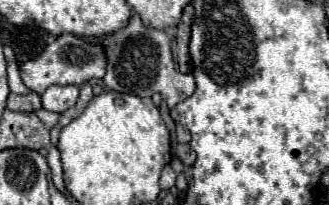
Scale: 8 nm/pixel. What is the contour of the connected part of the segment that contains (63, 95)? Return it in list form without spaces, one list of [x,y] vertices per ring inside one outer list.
[[[53,85],[49,87],[41,99],[43,99],[43,109],[47,111],[55,111],[55,113],[63,113],[67,111],[69,107],[75,105],[79,97],[79,87],[73,87],[73,85],[67,85],[67,87],[59,87],[59,85]]]

